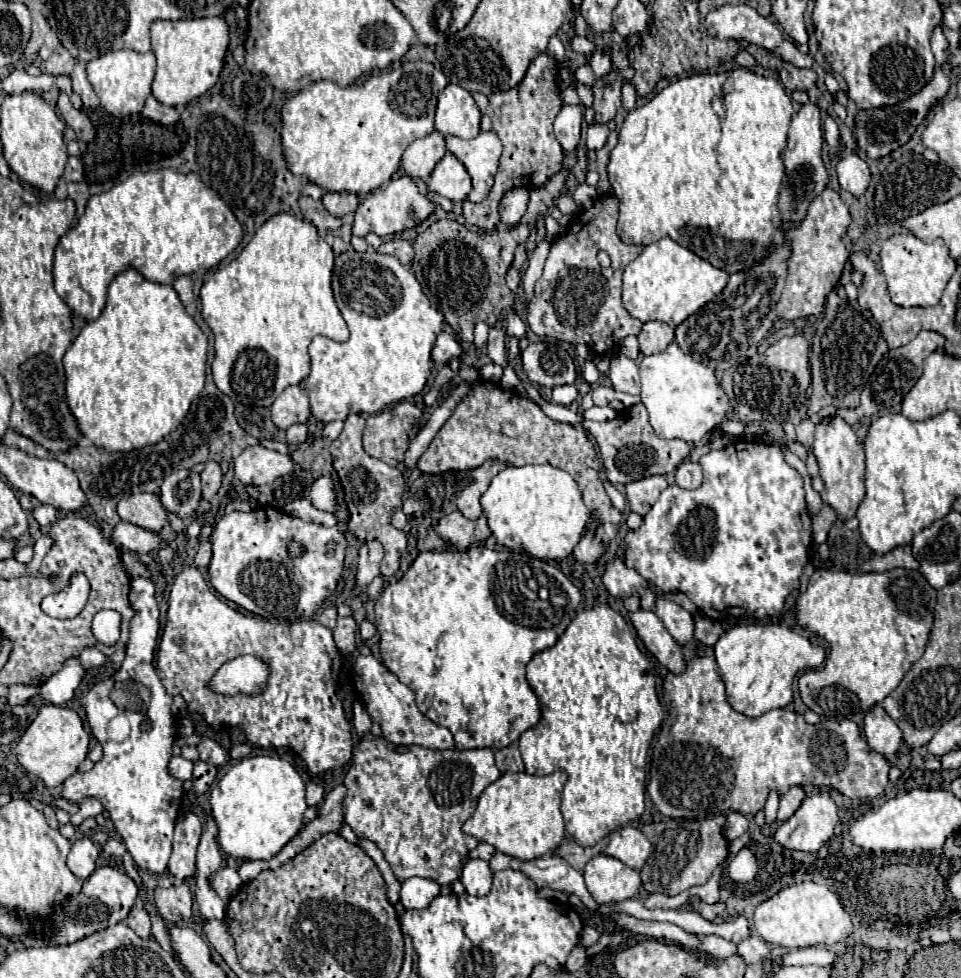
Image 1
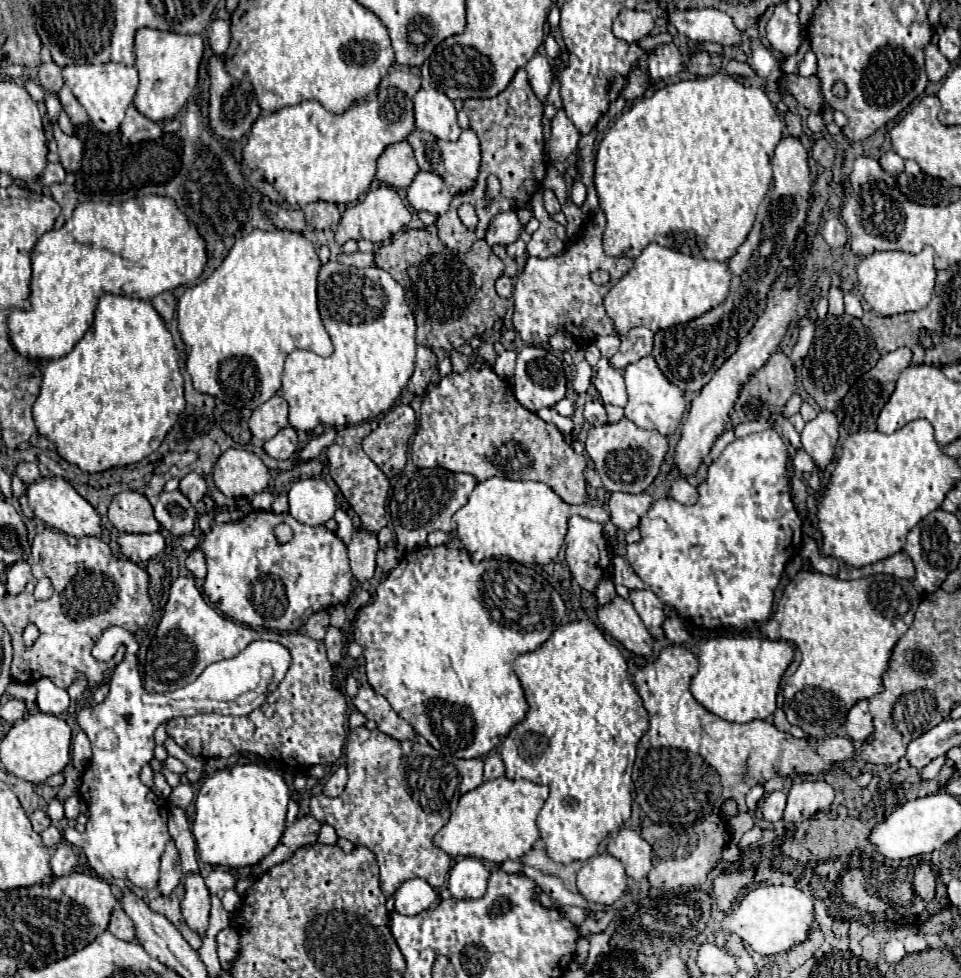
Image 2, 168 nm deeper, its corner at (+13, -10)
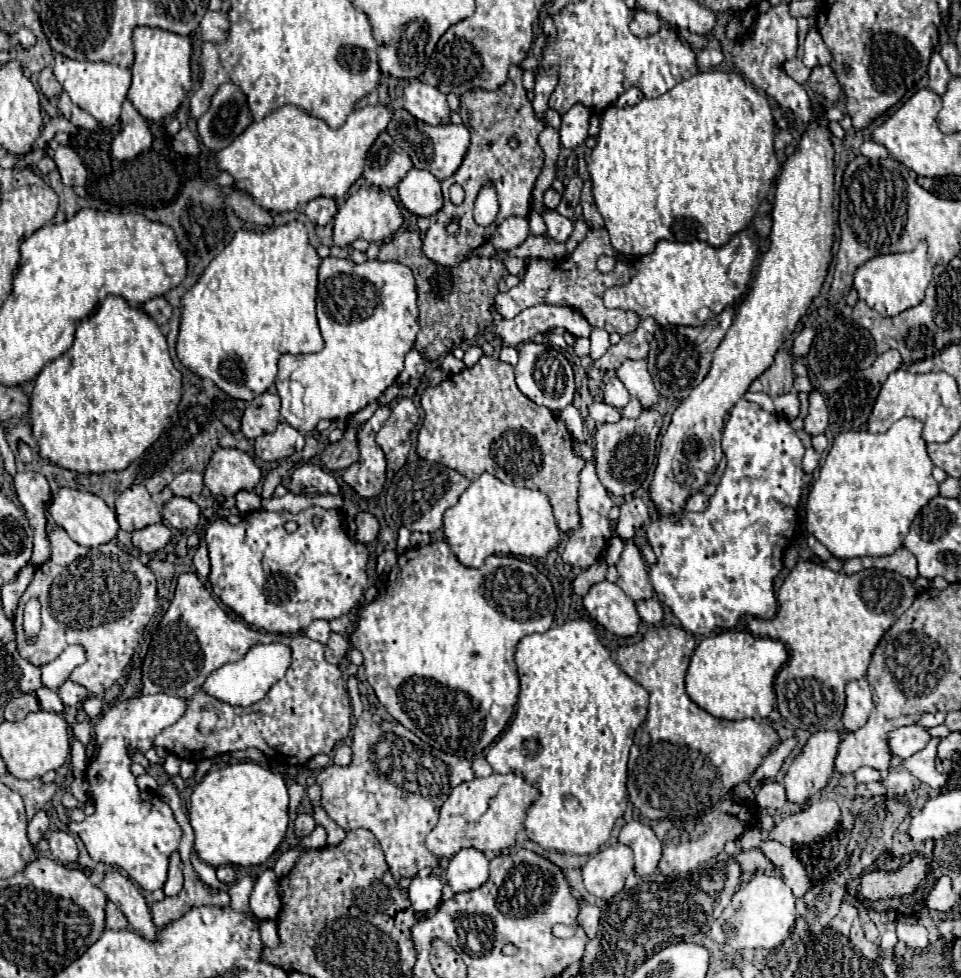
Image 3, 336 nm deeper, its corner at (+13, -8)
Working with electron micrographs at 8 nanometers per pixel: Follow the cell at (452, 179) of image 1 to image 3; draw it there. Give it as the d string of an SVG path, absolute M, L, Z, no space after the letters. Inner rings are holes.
M412 168L398 184L398 196L406 210L416 216L432 216L442 208L440 182L424 170Z

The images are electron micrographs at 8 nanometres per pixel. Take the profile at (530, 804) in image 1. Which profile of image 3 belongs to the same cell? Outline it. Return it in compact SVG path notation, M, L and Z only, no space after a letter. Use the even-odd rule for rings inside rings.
M490 774L488 778L474 778L470 782L462 782L460 786L456 786L450 792L446 802L442 804L438 824L426 836L426 846L438 860L452 858L458 850L470 848L470 846L480 852L500 854L502 850L516 844L516 834L524 828L524 812L526 812L528 804L532 804L532 800L536 800L536 796L538 796L538 792L530 784L526 784L524 778L518 774Z

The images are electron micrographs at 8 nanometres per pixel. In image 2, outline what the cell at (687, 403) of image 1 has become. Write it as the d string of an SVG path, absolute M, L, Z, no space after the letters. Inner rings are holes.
M646 356L646 358L638 360L636 364L626 366L624 380L626 380L626 388L628 388L628 404L624 408L624 416L628 420L632 420L638 428L654 430L668 438L682 426L682 420L686 418L688 408L690 408L690 404L686 402L686 392L680 390L678 386L674 386L662 374L662 370L658 368L658 364L652 356Z

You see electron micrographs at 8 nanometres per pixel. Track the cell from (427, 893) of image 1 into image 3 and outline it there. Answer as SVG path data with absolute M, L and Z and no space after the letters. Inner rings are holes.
M430 874L426 878L414 878L410 888L410 902L418 914L426 914L440 906L442 902L442 882L436 874Z

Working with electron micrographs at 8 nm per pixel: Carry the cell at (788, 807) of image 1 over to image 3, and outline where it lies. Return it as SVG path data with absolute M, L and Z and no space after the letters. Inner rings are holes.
M764 780L760 788L756 790L756 802L764 810L778 810L786 804L786 792L784 786L776 780Z

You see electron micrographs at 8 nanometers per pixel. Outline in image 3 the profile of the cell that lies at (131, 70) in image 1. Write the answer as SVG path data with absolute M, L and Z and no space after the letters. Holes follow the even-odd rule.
M56 54L52 70L56 80L60 82L64 92L68 92L68 96L76 106L90 112L102 126L114 126L118 122L122 102L126 100L126 94L130 88L128 68L120 68L108 62L88 62L88 60L78 62L78 60L66 58L64 54Z

